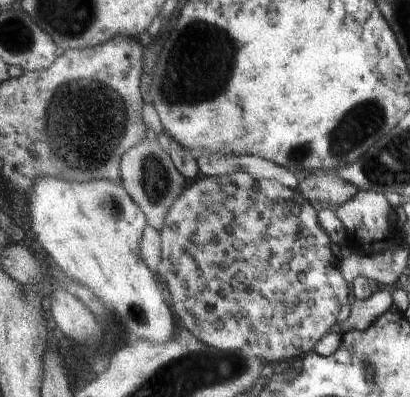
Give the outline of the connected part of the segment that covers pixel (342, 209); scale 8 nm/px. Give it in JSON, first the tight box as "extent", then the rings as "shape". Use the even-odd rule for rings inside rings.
{"extent":[337,190,393,235],"shape":[[[359,190],[354,199],[339,207],[337,214],[352,235],[390,235],[393,209],[385,193]]]}

